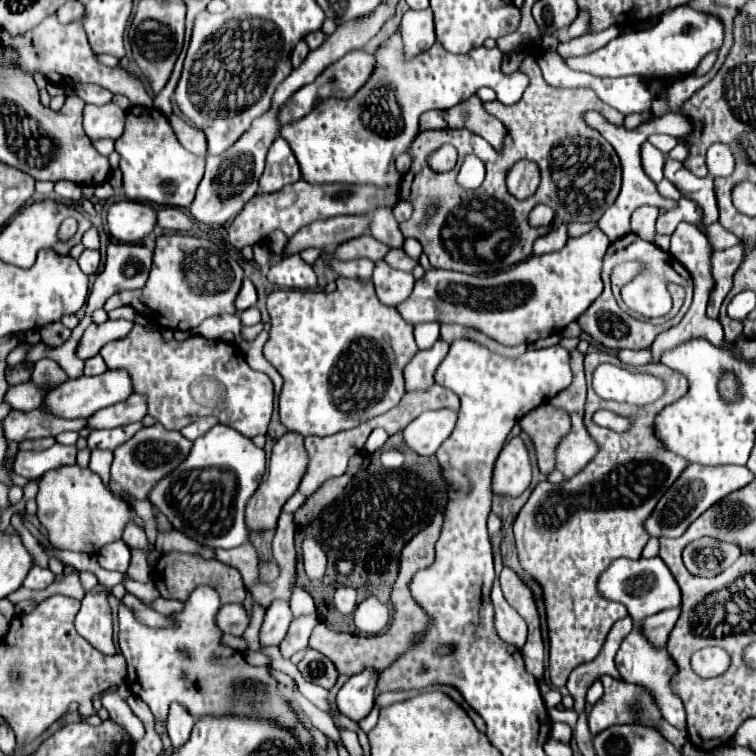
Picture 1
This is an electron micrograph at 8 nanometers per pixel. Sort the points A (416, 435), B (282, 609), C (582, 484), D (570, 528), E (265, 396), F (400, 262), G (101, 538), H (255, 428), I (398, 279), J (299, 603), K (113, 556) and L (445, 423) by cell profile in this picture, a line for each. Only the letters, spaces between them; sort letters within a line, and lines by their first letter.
A L
B
C D
E H
F
G
I
J
K

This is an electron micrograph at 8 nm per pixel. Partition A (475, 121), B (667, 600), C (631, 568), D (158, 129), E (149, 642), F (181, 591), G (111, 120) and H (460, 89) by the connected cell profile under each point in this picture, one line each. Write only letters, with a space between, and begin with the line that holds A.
A
B C
D
E
F
G
H

